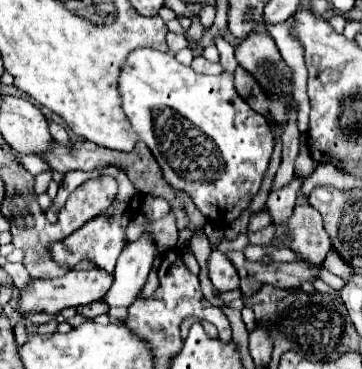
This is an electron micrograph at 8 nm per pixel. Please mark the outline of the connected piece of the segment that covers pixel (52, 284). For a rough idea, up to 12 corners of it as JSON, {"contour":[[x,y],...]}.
{"contour":[[72,270],[54,280],[32,280],[22,312],[58,314],[102,300],[114,276]]}

